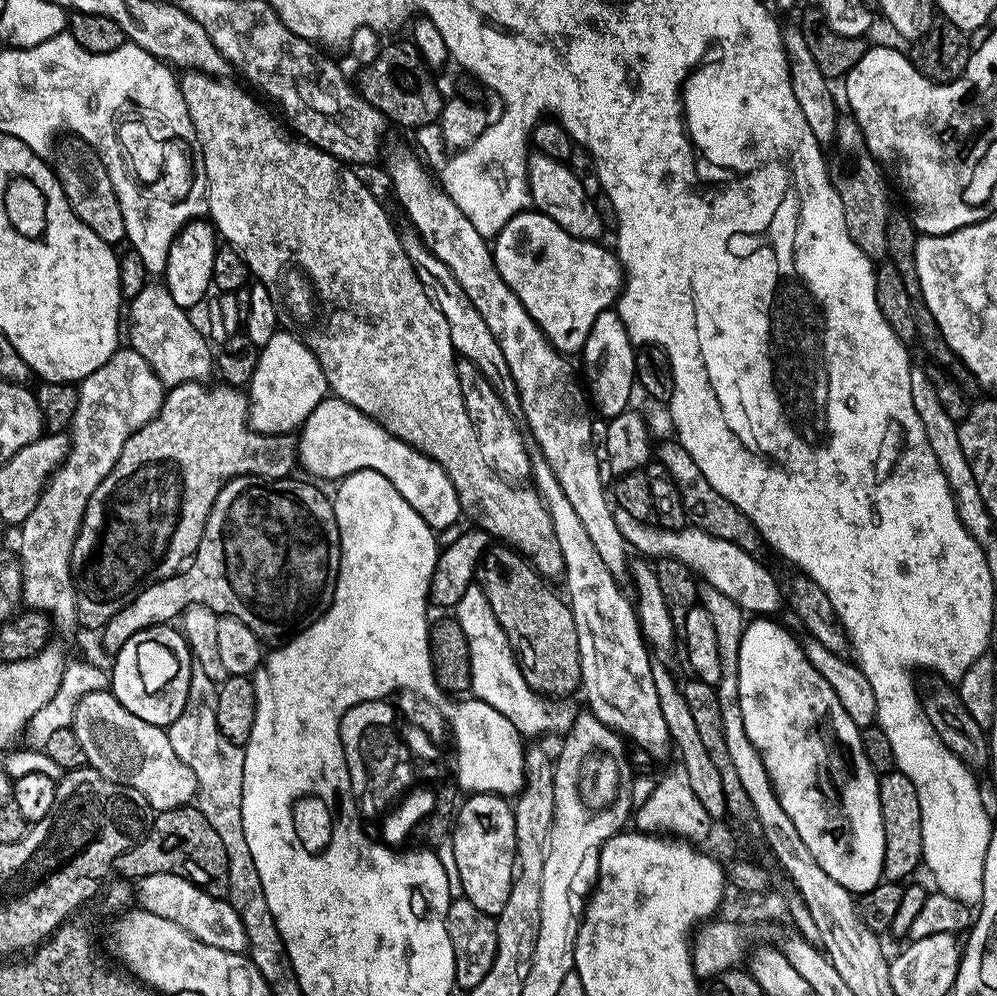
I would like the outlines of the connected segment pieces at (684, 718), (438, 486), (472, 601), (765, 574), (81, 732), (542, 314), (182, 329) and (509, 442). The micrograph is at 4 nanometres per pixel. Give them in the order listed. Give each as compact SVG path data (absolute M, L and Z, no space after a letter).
M660 666L653 667L652 673L654 674L654 686L658 690L658 702L662 706L662 718L666 718L668 735L675 751L676 748L680 751L680 760L684 763L681 764L682 770L690 778L690 786L694 794L698 794L702 806L706 806L706 810L713 818L720 818L720 815L723 817L726 809L722 778L718 778L718 770L714 767L714 762L710 762L710 754L706 754L706 746L702 746L702 737L694 727L694 717L690 715L690 706L686 706L686 698L681 685L678 680L676 684L675 678Z
M329 395L306 418L298 432L298 464L309 472L309 477L339 482L345 476L366 470L382 474L413 510L433 530L448 528L456 519L461 519L458 494L442 466L418 449L392 436L377 420L371 420L362 410L350 406L337 396Z
M473 586L462 594L456 603L454 620L462 626L462 634L466 634L466 642L470 642L470 674L472 675L471 695L477 700L486 702L498 710L498 714L506 714L510 722L520 731L521 736L544 736L547 732L567 733L578 715L568 702L557 702L552 698L541 698L526 682L520 669L520 661L512 653L510 642L498 626L498 618L494 618L494 610L490 610L490 602L486 602L486 594L482 594L479 586Z
M613 507L614 522L618 522L618 530L622 538L628 543L629 549L640 551L644 558L674 558L682 562L693 572L707 587L726 594L745 613L759 614L768 618L782 608L782 584L772 577L772 572L764 564L759 564L748 548L739 548L737 544L726 542L722 538L714 538L703 532L701 528L685 526L680 530L670 530L653 526L651 523L630 518L626 510Z
M111 691L86 694L77 703L71 730L82 746L87 767L98 770L102 778L138 790L152 807L153 813L183 808L197 799L194 770L174 754L167 731L156 724L142 722L138 714L130 714Z
M520 210L491 241L492 260L501 278L510 286L530 314L534 322L544 331L544 337L565 354L579 353L590 334L594 320L603 311L615 305L622 287L622 269L615 251L603 248L603 243L586 240L586 246L580 246L582 238L574 238L558 226L546 214L535 210Z
M150 282L126 308L127 323L128 320L132 323L126 328L127 343L146 358L152 372L166 386L204 382L214 372L214 352L209 338L192 325L188 316L191 315L170 298L170 290L163 282Z
M457 359L456 373L458 374L458 386L462 386L464 405L468 411L470 422L478 434L478 442L482 446L484 459L491 464L493 472L509 481L527 481L532 475L532 463L528 457L529 445L524 444L525 433L522 431L517 417L512 416L510 410L506 410L506 406L502 402L502 398L498 398L494 386L490 386L490 382L486 382L482 370L475 368L469 360Z

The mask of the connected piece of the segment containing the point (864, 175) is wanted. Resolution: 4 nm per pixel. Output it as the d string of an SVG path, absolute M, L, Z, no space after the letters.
M850 114L841 115L837 119L836 139L832 150L832 156L830 152L826 160L828 177L832 179L834 190L838 190L838 198L842 198L842 214L846 214L846 230L850 230L850 238L854 238L854 242L870 258L883 257L888 251L886 226L890 215L888 188L884 185L886 176L870 154L858 122Z

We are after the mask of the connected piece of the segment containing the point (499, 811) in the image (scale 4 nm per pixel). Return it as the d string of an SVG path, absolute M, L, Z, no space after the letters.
M475 793L459 805L450 843L454 862L458 862L458 878L462 878L463 899L474 902L478 910L497 917L510 898L512 878L516 874L516 839L512 804L501 795Z

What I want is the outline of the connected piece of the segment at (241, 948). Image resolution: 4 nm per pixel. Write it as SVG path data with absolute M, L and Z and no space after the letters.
M178 874L142 876L134 896L139 907L146 909L150 914L158 914L158 918L170 918L174 926L182 926L186 934L206 942L206 946L218 946L218 950L238 953L243 953L248 947L242 918L238 918L234 906L228 903L227 899L210 895L204 888Z

